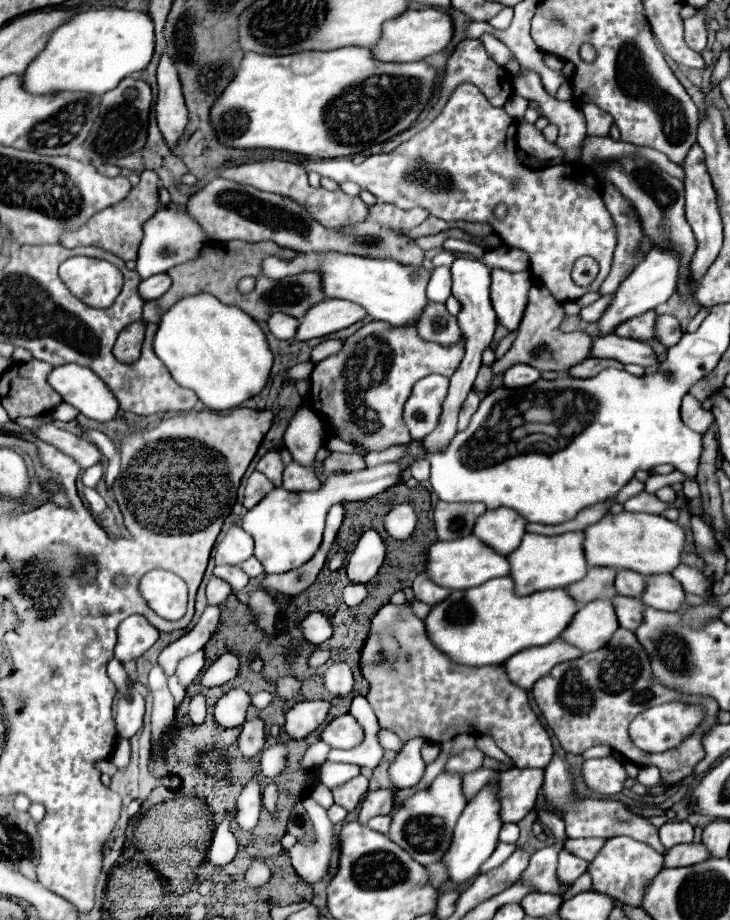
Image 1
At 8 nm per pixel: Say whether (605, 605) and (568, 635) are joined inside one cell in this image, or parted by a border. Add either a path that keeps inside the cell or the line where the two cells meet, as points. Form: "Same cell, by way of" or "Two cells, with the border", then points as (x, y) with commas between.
Same cell, by way of (584, 618)

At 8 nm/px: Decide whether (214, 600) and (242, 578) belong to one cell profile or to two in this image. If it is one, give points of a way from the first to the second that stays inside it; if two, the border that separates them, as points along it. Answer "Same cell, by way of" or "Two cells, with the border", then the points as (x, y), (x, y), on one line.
Two cells, with the border (214, 575), (217, 576), (217, 578), (223, 579), (225, 580), (225, 582), (228, 582), (231, 585), (232, 593)

